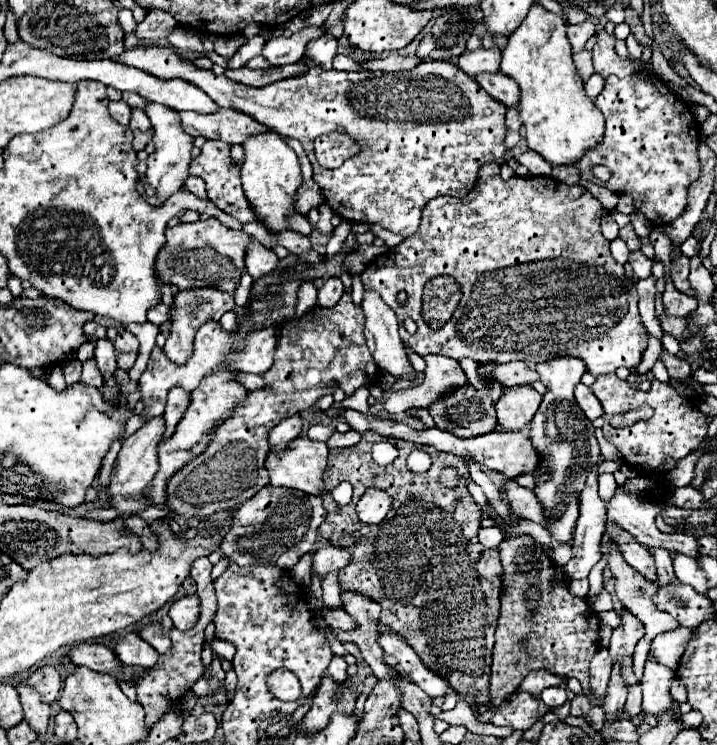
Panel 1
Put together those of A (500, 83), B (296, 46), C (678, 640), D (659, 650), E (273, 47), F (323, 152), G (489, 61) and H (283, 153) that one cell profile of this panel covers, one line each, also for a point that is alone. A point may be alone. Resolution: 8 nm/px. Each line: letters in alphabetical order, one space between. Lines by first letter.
A
B E
C D
F
G
H

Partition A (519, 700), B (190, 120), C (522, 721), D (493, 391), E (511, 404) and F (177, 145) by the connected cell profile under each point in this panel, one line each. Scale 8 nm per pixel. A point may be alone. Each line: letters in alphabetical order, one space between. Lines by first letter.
A C
B
D
E
F

